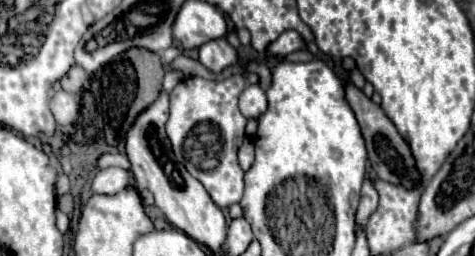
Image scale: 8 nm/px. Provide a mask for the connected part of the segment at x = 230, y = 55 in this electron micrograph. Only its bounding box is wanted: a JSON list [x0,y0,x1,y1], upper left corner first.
[197,37,239,73]

